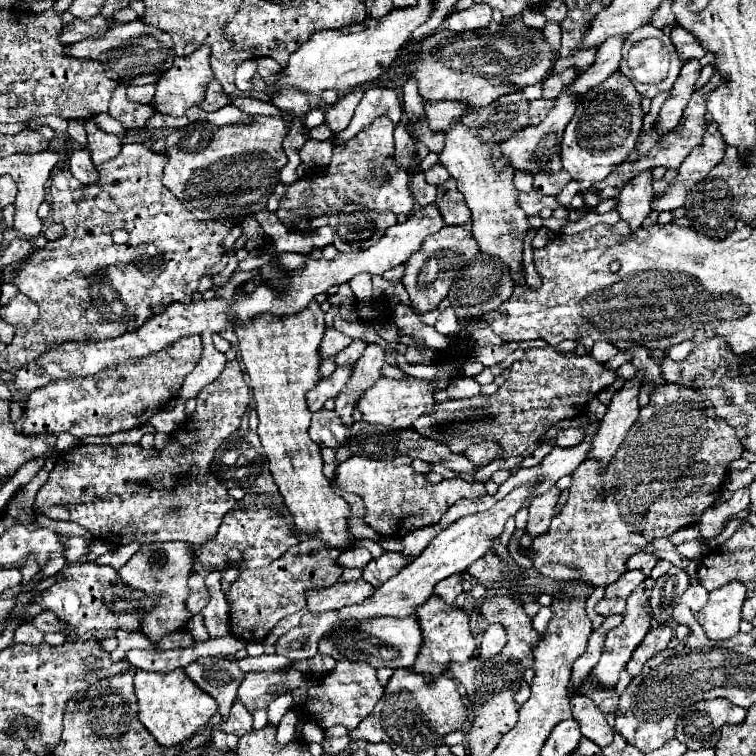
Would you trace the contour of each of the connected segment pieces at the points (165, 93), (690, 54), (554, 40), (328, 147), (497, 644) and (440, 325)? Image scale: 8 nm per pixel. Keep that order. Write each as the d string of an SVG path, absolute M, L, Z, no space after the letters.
M201 46L195 52L191 52L189 56L175 58L173 66L157 82L155 110L159 110L161 114L169 114L169 116L183 116L187 108L199 106L203 102L205 88L213 80L213 70L209 66L209 54L211 54L211 48Z
M677 26L677 28L671 30L671 40L673 40L675 50L677 50L677 54L679 54L679 58L683 62L687 62L687 60L699 60L705 54L703 46L699 48L699 44L695 42L695 38L691 38L691 34L687 34L687 30L683 30L681 26Z
M548 21L543 29L545 36L545 42L553 48L553 50L559 50L561 46L561 28L558 23Z
M307 140L303 148L299 152L301 162L305 165L313 167L326 167L331 161L333 155L334 144L331 140L317 141Z
M489 624L489 628L483 634L479 658L481 660L491 660L493 656L497 656L503 650L505 644L507 644L507 638L505 638L503 624Z
M451 306L445 312L439 314L435 330L437 332L457 332L459 330L459 322L457 322L457 316L455 316L455 312L453 312Z

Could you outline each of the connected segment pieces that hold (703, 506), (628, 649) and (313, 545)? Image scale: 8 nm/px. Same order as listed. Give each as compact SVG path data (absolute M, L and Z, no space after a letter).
M663 384L663 386L657 386L651 394L651 402L641 408L641 414L639 418L635 420L635 424L631 426L631 430L627 432L627 438L623 440L623 446L619 448L619 454L615 454L615 458L611 460L611 464L607 466L607 474L603 474L603 478L607 478L607 494L595 494L595 482L599 482L599 478L595 480L595 466L599 466L597 462L583 462L575 472L573 472L573 484L569 488L569 500L561 512L561 516L555 516L553 522L551 522L551 528L547 534L535 538L535 544L525 552L525 556L531 560L533 568L537 572L541 572L543 576L551 578L551 580L571 580L571 578L583 578L591 584L597 584L597 586L607 586L615 580L619 580L629 568L627 568L627 560L641 552L651 540L655 538L669 538L673 532L681 530L681 528L687 528L687 526L693 526L695 522L699 522L703 510L707 510L709 506L715 504L717 496L721 494L721 486L723 486L723 478L727 474L727 468L729 468L729 462L735 460L735 458L741 458L741 452L743 452L743 446L741 442L737 442L737 434L735 430L731 430L731 426L727 426L727 422L723 422L721 418L715 416L715 410L711 406L711 402L705 398L705 394L701 390L691 390L691 388L683 388L683 386L677 386L677 384Z
M642 584L636 589L636 595L631 595L626 600L626 606L623 616L623 621L617 628L613 628L609 634L607 634L607 640L605 640L605 650L601 654L601 660L599 664L593 668L593 674L595 674L595 680L603 686L615 686L617 680L619 680L619 672L625 668L625 664L629 662L633 650L641 644L641 640L645 638L645 634L649 632L651 628L651 608L649 601L645 596L644 589L645 585Z
M311 538L299 542L297 546L287 550L283 558L277 558L269 566L263 566L259 570L243 570L243 574L237 578L227 594L227 600L233 604L229 622L231 634L249 642L263 640L281 618L305 608L305 596L309 588L331 586L331 582L339 580L343 568L335 566L337 556L337 548L327 546L319 538Z

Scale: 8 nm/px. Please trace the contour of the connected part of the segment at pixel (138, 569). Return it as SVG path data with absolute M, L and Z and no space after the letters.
M153 542L153 544L143 544L139 548L139 552L135 552L129 562L119 570L119 576L123 578L123 582L127 582L127 586L135 588L135 590L143 590L145 594L149 594L151 598L157 600L157 606L145 616L143 620L143 634L147 634L147 638L151 642L157 642L159 638L163 638L165 634L183 630L187 626L187 622L191 620L191 614L187 614L185 608L185 598L189 594L187 588L187 578L193 566L193 554L195 548L189 542Z

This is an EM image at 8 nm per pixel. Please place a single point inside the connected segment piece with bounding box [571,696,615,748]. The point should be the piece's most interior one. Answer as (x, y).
(591, 720)

